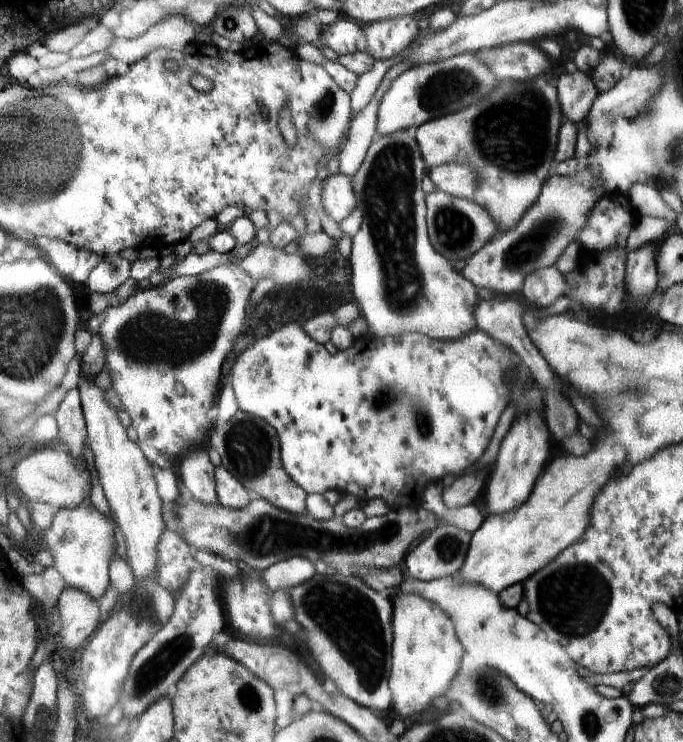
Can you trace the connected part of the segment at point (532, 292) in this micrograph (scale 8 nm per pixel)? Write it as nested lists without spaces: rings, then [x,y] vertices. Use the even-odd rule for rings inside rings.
[[[556,267],[544,268],[544,270],[538,270],[538,272],[532,272],[526,276],[524,280],[524,286],[522,286],[522,294],[533,305],[539,308],[548,308],[551,306],[557,298],[562,298],[566,294],[566,278],[564,274],[560,273]]]

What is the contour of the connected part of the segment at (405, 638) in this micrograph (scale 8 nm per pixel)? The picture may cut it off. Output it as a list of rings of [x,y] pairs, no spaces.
[[[394,593],[395,646],[392,647],[390,688],[395,694],[392,708],[402,717],[426,710],[434,698],[450,690],[462,670],[464,647],[455,631],[455,621],[430,600],[416,594]]]

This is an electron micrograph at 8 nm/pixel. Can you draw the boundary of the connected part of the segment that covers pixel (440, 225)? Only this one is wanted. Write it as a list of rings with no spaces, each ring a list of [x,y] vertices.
[[[436,190],[427,194],[427,232],[434,248],[448,257],[448,260],[459,264],[490,242],[499,233],[499,227],[483,205]]]

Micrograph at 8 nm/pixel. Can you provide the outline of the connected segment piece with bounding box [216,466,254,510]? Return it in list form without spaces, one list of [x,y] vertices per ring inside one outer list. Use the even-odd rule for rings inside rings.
[[[216,466],[216,480],[218,481],[219,499],[222,506],[230,510],[240,510],[246,508],[253,498],[253,494],[246,490],[241,482],[236,480],[226,468]]]

